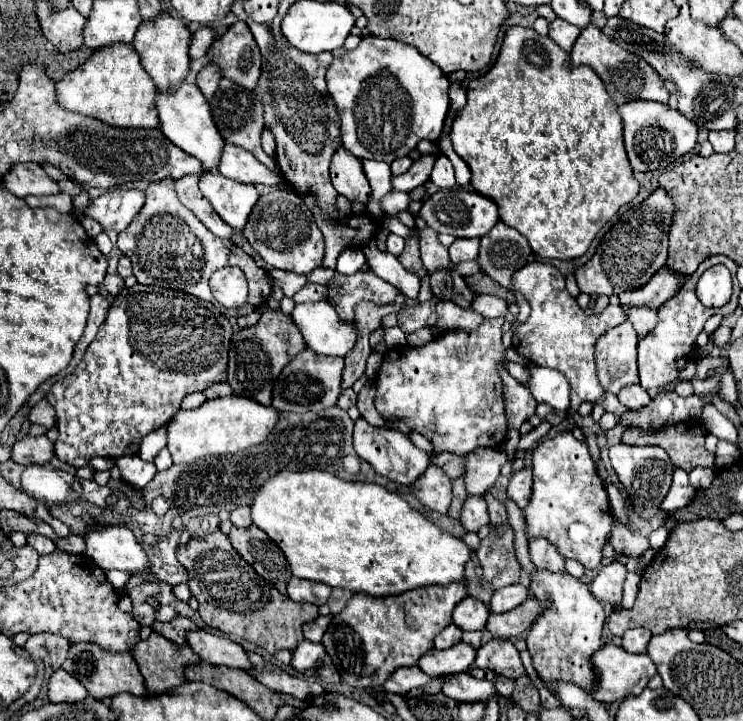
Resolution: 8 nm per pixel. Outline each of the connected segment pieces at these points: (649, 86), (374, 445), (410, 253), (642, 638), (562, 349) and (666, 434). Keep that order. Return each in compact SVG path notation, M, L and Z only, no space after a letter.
M588 25L582 29L580 37L576 39L576 43L570 51L570 59L572 59L574 67L578 67L578 65L592 67L604 81L606 91L610 93L610 97L614 99L616 105L624 105L626 101L634 101L634 99L650 99L650 101L658 101L658 103L668 103L670 93L664 87L664 79L656 73L656 69L652 69L642 57L636 57L630 51L622 49L618 43L608 39L594 25Z
M360 417L354 423L354 449L356 449L360 459L368 461L374 467L376 473L380 473L382 477L388 477L400 485L412 485L430 465L430 457L424 451L420 451L410 441L410 437L406 437L404 433L400 433L396 429L374 427L364 417Z
M412 227L412 233L406 237L406 249L404 253L398 257L398 261L404 265L404 269L408 269L410 273L424 277L428 275L428 271L422 265L420 259L420 241L418 241L418 227Z
M630 629L622 635L622 649L628 653L644 653L650 641L650 631L646 629Z
M528 263L512 275L512 287L514 291L522 293L532 307L530 317L514 331L512 347L538 367L556 369L568 379L572 411L576 411L584 401L594 403L604 399L604 391L596 377L594 343L606 329L626 321L624 311L620 307L608 305L598 315L586 315L576 299L566 291L564 275L550 263Z
M686 423L670 425L662 431L658 431L656 435L646 435L638 427L628 427L624 431L622 441L626 445L658 445L670 455L670 459L676 467L690 473L694 467L712 467L714 465L714 457L708 455L708 451L704 449L704 433L696 431L696 435L694 435L692 431L694 429Z

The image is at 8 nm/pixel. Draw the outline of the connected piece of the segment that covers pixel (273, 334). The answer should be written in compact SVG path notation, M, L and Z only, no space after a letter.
M266 311L262 313L258 325L240 329L232 337L230 345L230 369L228 369L228 383L232 385L234 393L242 397L250 397L262 405L270 405L272 399L272 387L280 371L284 369L290 359L294 359L300 351L306 349L306 343L294 325L290 315L284 315L282 311Z

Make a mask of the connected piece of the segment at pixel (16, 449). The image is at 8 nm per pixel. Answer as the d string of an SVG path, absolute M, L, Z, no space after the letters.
M24 437L14 443L12 447L12 459L22 465L30 463L48 463L48 459L54 455L54 445L48 437Z

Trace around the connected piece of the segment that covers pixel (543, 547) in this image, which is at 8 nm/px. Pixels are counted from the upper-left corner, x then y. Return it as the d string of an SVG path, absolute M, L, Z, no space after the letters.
M530 539L530 559L538 569L564 571L564 557L558 553L558 549L552 547L552 543L548 543L548 539Z

